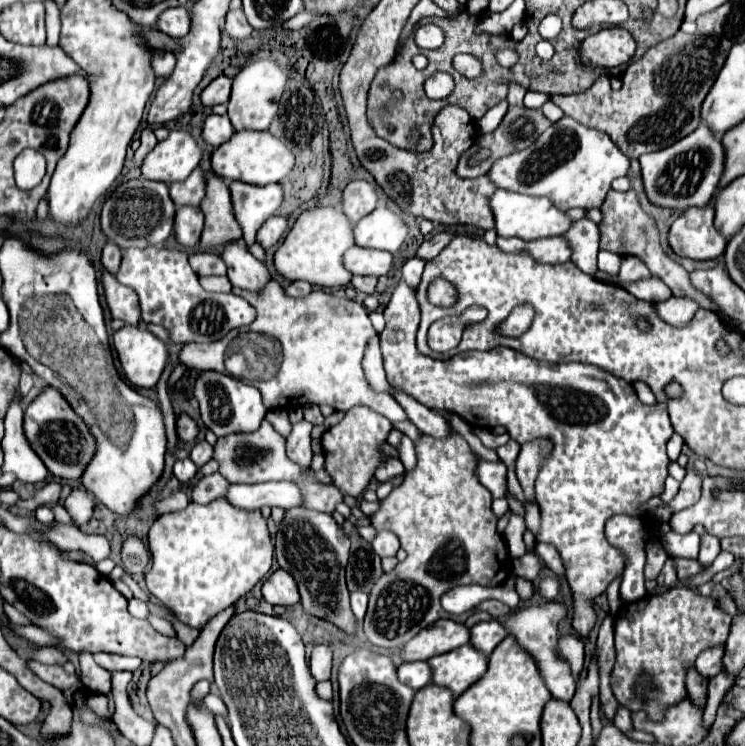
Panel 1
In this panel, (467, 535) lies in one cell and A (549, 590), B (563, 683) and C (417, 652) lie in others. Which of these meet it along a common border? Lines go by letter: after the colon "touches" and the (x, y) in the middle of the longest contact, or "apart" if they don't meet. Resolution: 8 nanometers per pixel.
A: apart
B: touches (506, 615)
C: touches (431, 625)

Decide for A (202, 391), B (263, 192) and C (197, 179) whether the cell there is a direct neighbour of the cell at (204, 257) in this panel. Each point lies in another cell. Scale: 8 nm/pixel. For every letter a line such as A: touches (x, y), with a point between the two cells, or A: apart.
A: apart
B: apart
C: apart

